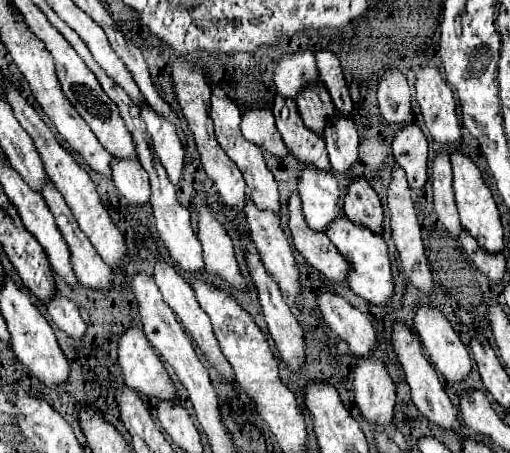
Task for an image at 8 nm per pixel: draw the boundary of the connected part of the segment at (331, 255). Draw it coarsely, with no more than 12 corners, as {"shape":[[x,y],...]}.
{"shape":[[297,194],[289,230],[301,256],[329,280],[343,282],[345,260],[325,232],[307,226]]}

